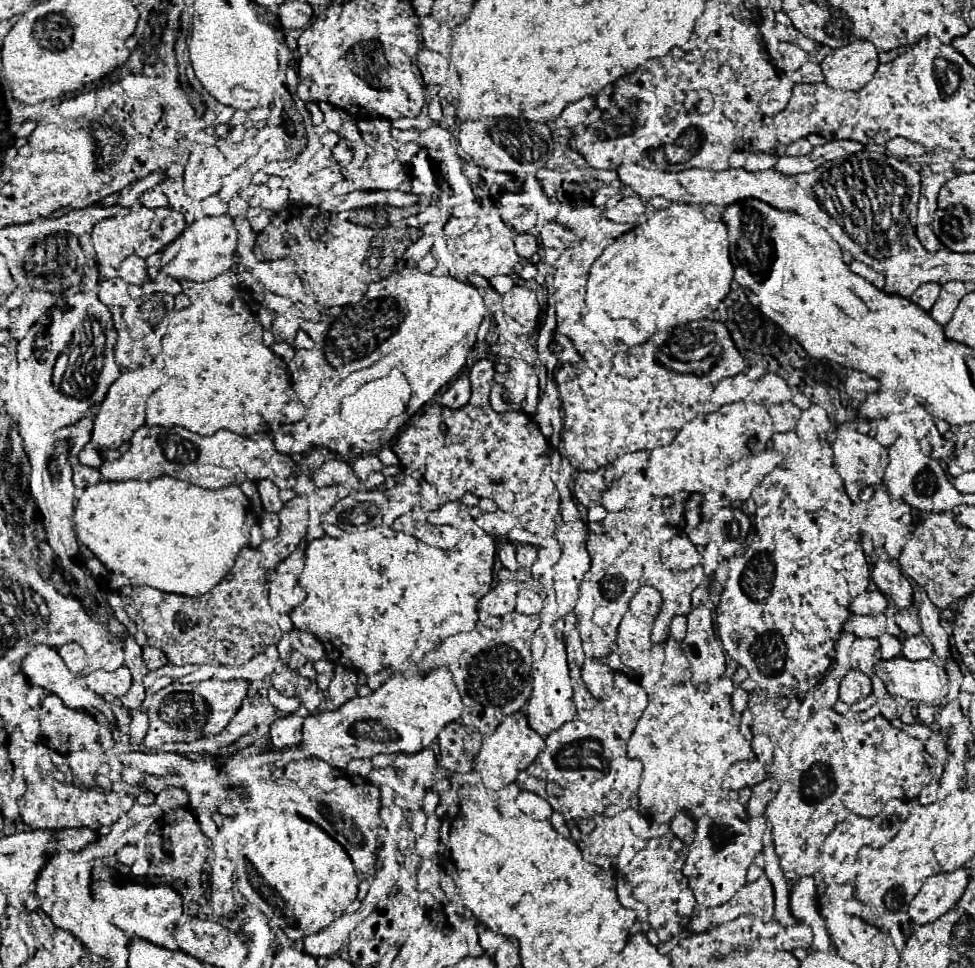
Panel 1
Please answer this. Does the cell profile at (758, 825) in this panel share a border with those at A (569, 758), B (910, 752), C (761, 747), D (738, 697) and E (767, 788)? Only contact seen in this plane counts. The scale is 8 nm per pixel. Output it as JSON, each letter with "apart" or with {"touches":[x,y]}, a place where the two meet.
{"A":{"touches":[639,776]},"B":{"touches":[767,823]},"C":{"touches":[752,749]},"D":{"touches":[733,706]},"E":{"touches":[751,815]}}

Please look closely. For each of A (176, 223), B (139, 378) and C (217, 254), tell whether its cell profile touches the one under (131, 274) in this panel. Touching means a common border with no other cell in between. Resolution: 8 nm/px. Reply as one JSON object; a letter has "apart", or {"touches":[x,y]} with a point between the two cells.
{"A":{"touches":[125,259]},"B":"apart","C":{"touches":[146,268]}}

